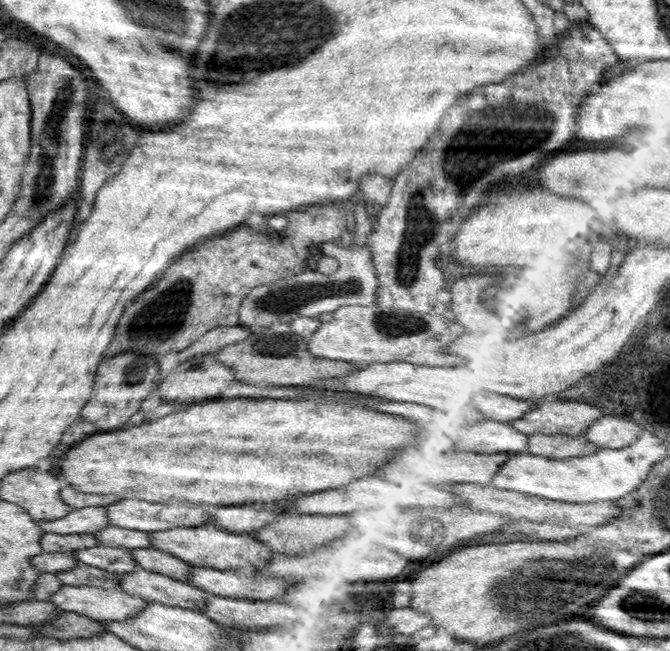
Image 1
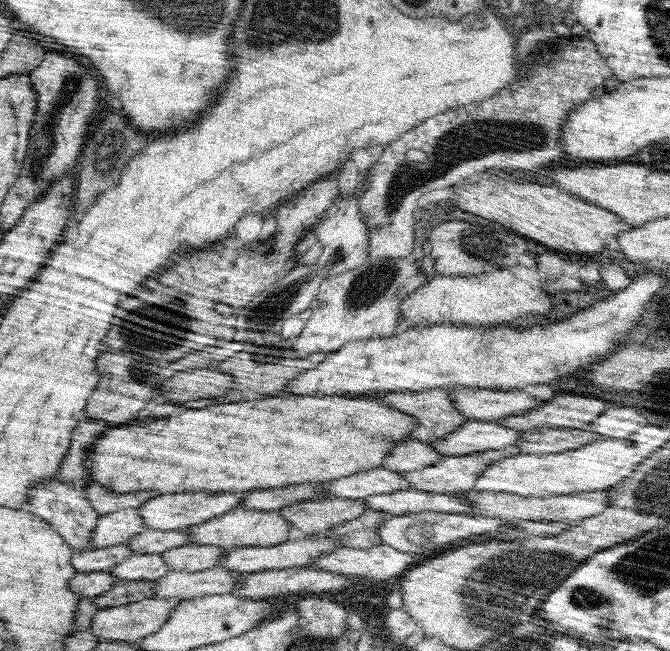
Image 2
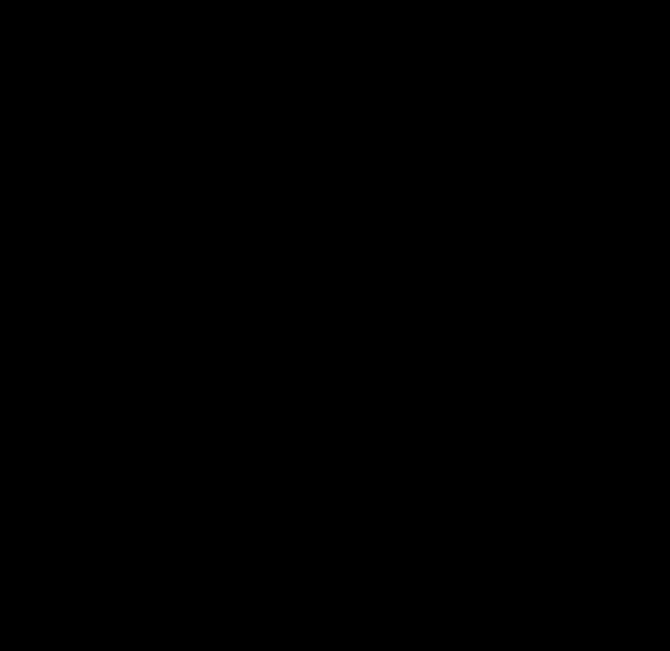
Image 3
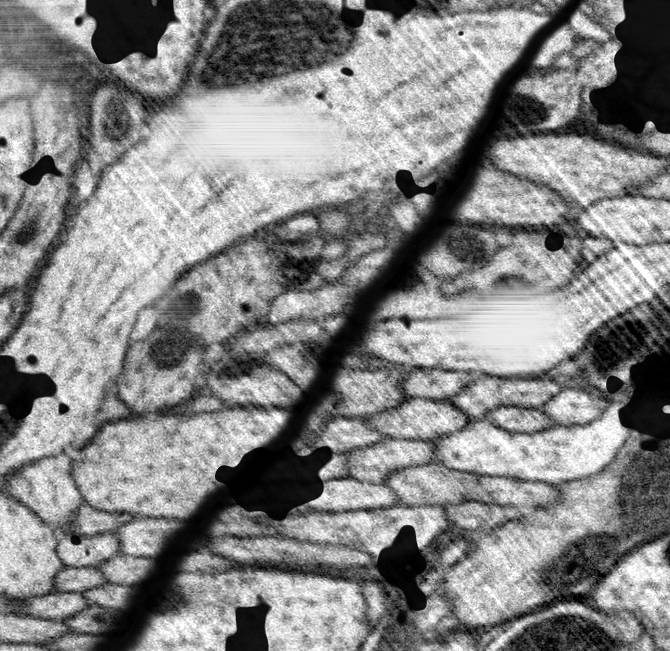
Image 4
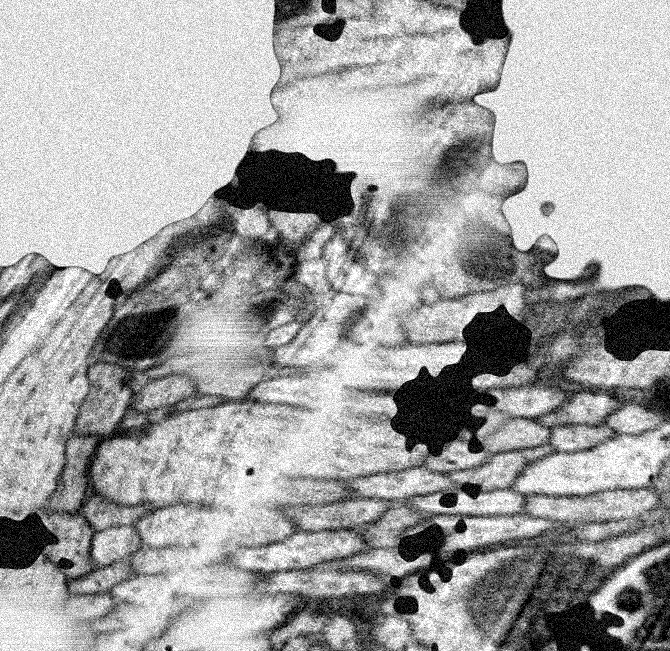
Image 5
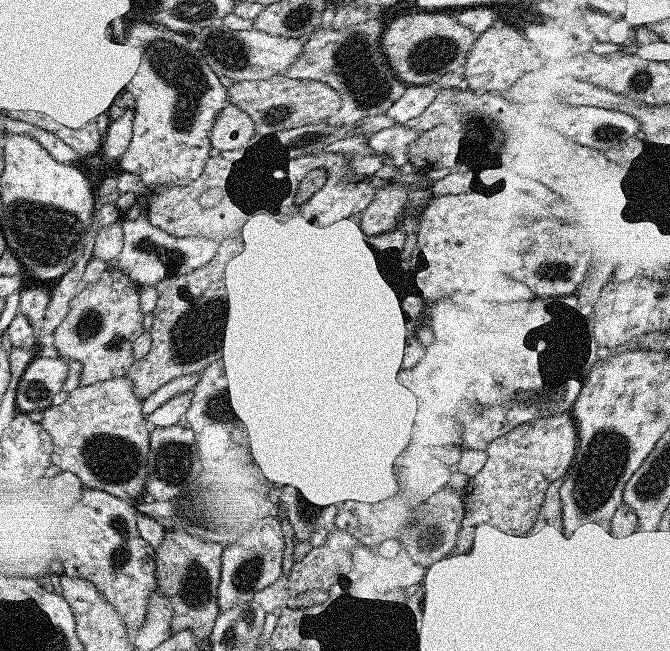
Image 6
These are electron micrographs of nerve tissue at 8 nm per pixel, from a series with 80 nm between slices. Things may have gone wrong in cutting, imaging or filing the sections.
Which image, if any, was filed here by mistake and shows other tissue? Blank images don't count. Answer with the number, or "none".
6

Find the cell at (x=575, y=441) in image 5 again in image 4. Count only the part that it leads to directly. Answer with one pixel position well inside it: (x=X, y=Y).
(x=513, y=419)

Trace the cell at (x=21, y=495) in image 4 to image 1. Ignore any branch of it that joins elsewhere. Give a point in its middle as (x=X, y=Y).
(x=36, y=491)

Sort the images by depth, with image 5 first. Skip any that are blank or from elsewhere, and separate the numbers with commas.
5, 2, 1, 4

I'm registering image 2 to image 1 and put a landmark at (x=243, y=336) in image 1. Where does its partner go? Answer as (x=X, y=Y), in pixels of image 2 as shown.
(x=247, y=345)

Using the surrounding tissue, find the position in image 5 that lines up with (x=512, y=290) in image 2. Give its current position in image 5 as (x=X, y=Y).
(x=516, y=300)

